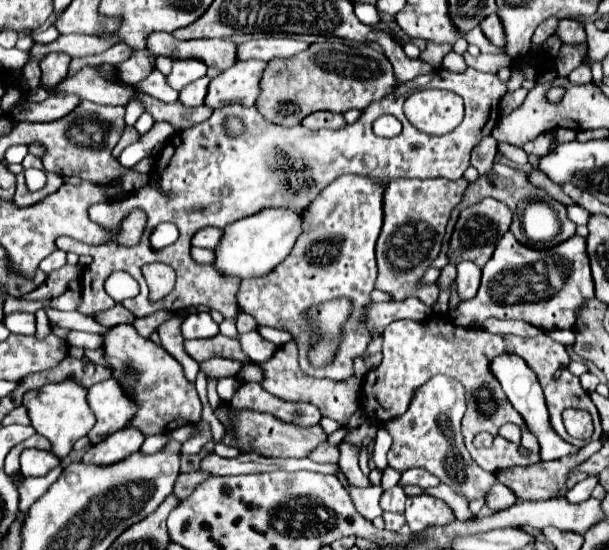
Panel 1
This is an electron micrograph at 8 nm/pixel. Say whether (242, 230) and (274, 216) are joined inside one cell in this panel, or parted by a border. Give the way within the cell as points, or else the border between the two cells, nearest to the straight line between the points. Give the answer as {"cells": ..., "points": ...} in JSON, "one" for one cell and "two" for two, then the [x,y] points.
{"cells":"one","points":[[257,224]]}

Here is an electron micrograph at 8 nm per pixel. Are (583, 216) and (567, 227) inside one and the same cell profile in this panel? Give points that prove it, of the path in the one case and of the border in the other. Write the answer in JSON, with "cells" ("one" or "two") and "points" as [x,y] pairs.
{"cells":"two","points":[[567,206],[567,213],[569,219],[571,219],[573,223],[576,223],[576,226]]}

